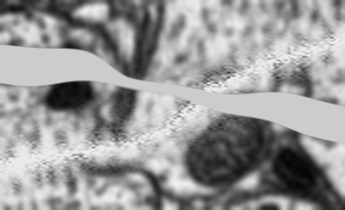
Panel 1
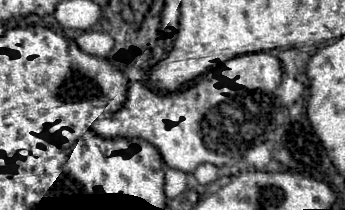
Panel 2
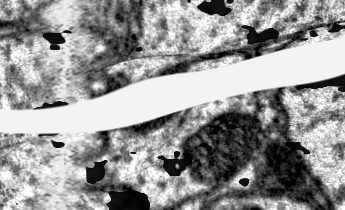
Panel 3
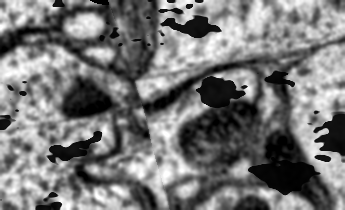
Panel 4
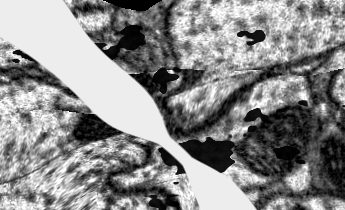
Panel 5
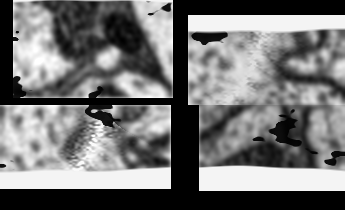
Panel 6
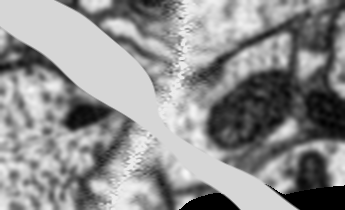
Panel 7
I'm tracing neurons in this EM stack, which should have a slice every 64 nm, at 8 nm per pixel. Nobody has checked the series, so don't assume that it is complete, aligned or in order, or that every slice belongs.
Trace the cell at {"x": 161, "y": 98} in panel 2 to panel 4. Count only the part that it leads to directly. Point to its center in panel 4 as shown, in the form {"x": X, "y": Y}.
{"x": 213, "y": 120}

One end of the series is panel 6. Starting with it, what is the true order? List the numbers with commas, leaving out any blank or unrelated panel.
6, 5, 3, 4, 2, 1, 7

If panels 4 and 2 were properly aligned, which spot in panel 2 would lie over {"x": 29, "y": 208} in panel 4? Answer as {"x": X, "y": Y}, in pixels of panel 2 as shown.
{"x": 15, "y": 194}

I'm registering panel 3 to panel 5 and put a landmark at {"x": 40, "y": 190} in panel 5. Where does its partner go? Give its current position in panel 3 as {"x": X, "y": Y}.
{"x": 22, "y": 164}

